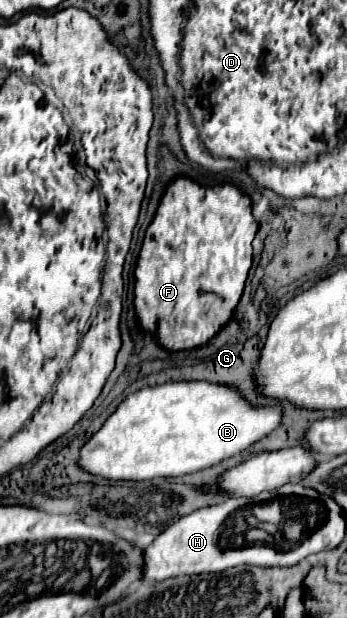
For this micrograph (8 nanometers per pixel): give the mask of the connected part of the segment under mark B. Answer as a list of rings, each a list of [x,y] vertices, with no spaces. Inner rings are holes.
[[[206,381],[164,383],[128,395],[80,449],[78,467],[110,481],[178,477],[242,453],[280,425],[280,407],[250,407],[234,389]]]

